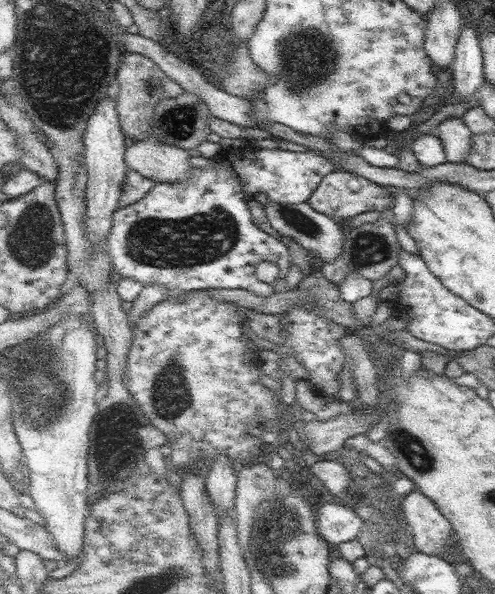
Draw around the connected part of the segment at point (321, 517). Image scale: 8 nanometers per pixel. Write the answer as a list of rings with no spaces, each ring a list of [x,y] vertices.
[[[324,503],[315,507],[318,533],[328,543],[344,543],[357,539],[362,530],[363,521],[355,511],[342,503]]]

